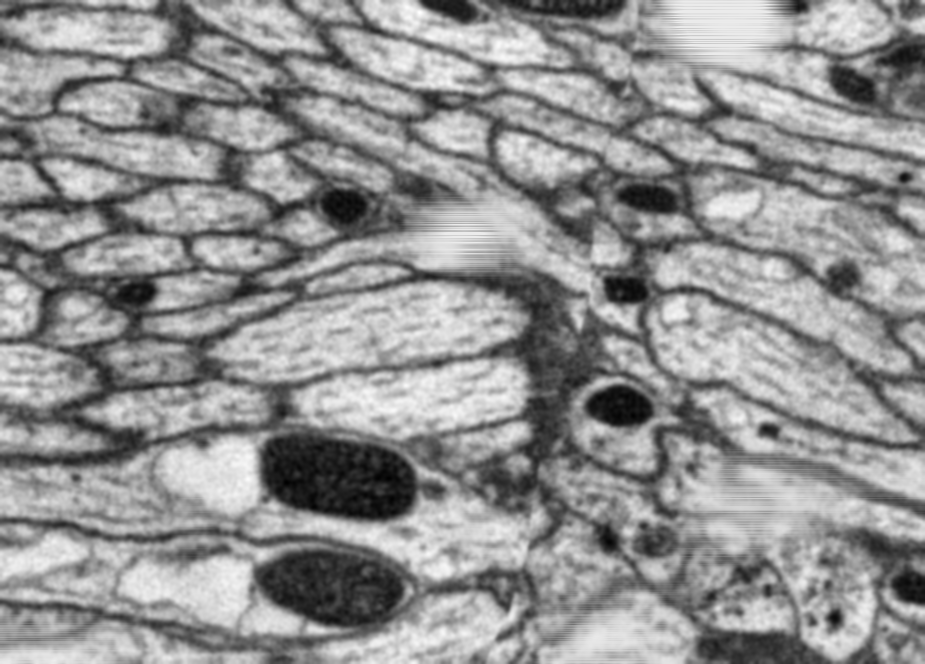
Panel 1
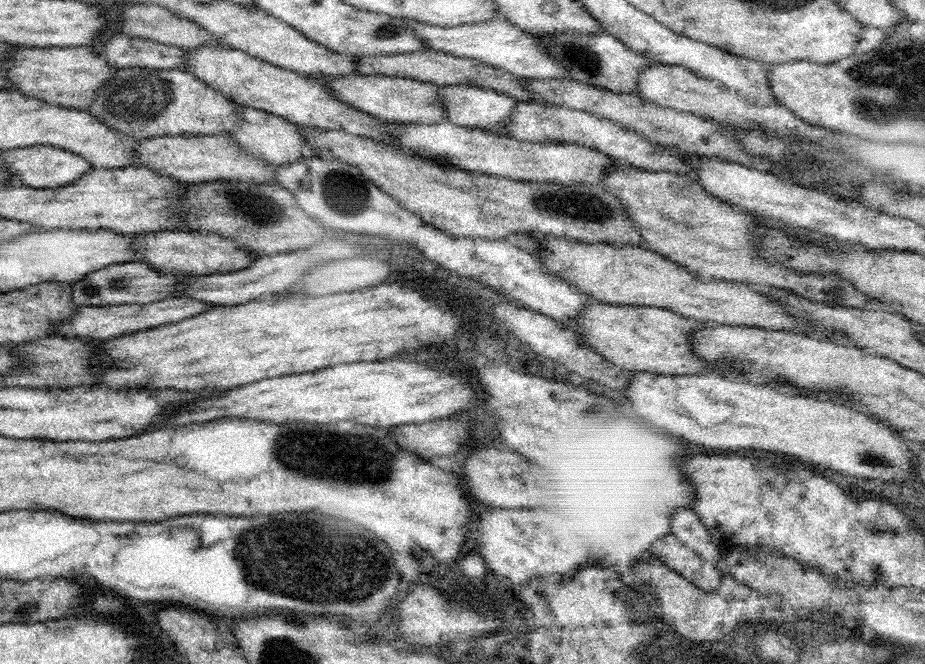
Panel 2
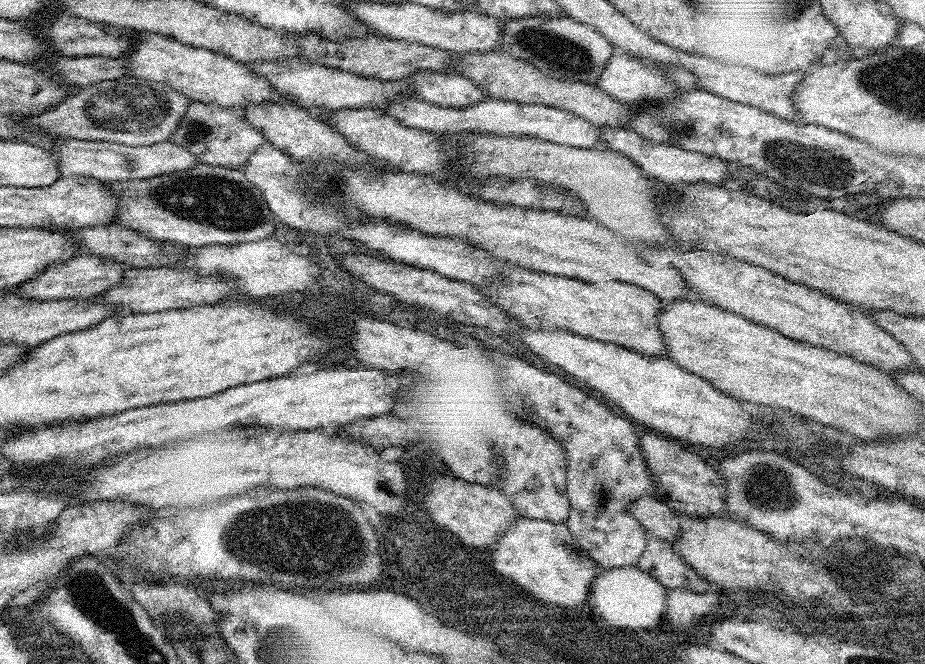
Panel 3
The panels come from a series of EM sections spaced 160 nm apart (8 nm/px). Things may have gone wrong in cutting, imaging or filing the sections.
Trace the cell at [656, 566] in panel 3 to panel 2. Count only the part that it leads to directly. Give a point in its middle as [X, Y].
[703, 575]

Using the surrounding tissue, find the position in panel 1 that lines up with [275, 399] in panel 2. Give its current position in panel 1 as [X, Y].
[267, 412]

